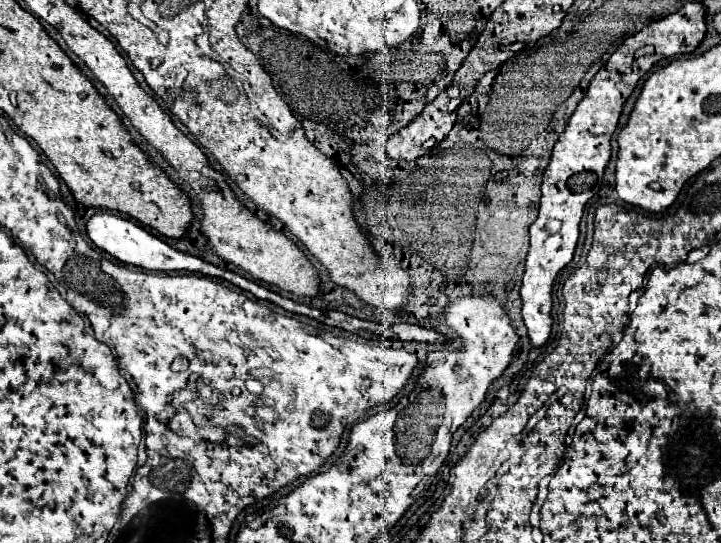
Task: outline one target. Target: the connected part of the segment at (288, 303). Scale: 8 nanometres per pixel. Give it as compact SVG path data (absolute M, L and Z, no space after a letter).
M103 212L103 214L95 214L89 222L87 222L87 234L89 238L95 242L95 246L99 246L101 250L105 250L107 254L111 254L113 258L117 258L119 262L125 262L125 264L131 264L131 266L139 266L139 268L145 268L145 270L159 270L159 272L179 272L179 270L189 270L189 272L199 272L203 276L211 276L211 278L221 278L221 280L227 280L235 286L239 286L241 290L245 292L251 292L255 298L261 298L261 300L269 300L273 304L277 304L279 308L287 310L287 312L293 312L293 314L303 314L303 316L309 316L309 318L315 318L319 322L323 322L323 314L315 308L309 308L305 304L299 304L299 302L293 302L291 298L285 298L277 292L271 292L263 286L259 286L257 282L253 280L247 280L235 272L229 272L229 270L221 270L197 256L191 256L191 254L185 254L185 252L179 252L175 248L171 248L169 244L165 244L163 240L159 240L157 236L149 234L145 228L137 226L135 222L127 220L127 218L121 218L121 216L115 216L111 212Z

